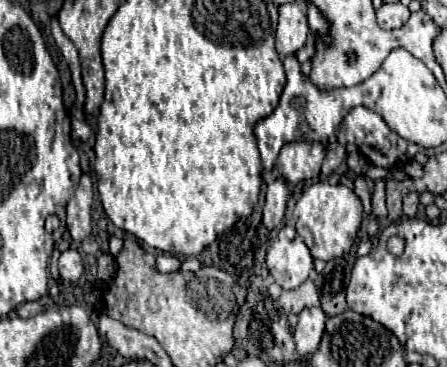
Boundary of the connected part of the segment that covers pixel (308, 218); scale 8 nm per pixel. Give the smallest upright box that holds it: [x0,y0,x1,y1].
[294,184,362,260]

